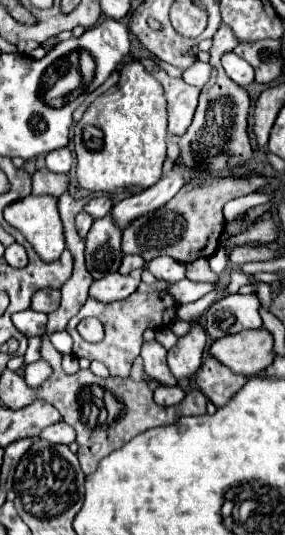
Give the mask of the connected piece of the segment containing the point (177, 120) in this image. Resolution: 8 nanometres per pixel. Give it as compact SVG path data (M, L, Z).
M145 58L143 64L165 88L167 110L169 110L169 134L183 136L185 130L189 128L191 120L193 120L199 90L195 86L189 86L181 78L171 78L165 70L155 66L155 62L151 58Z

